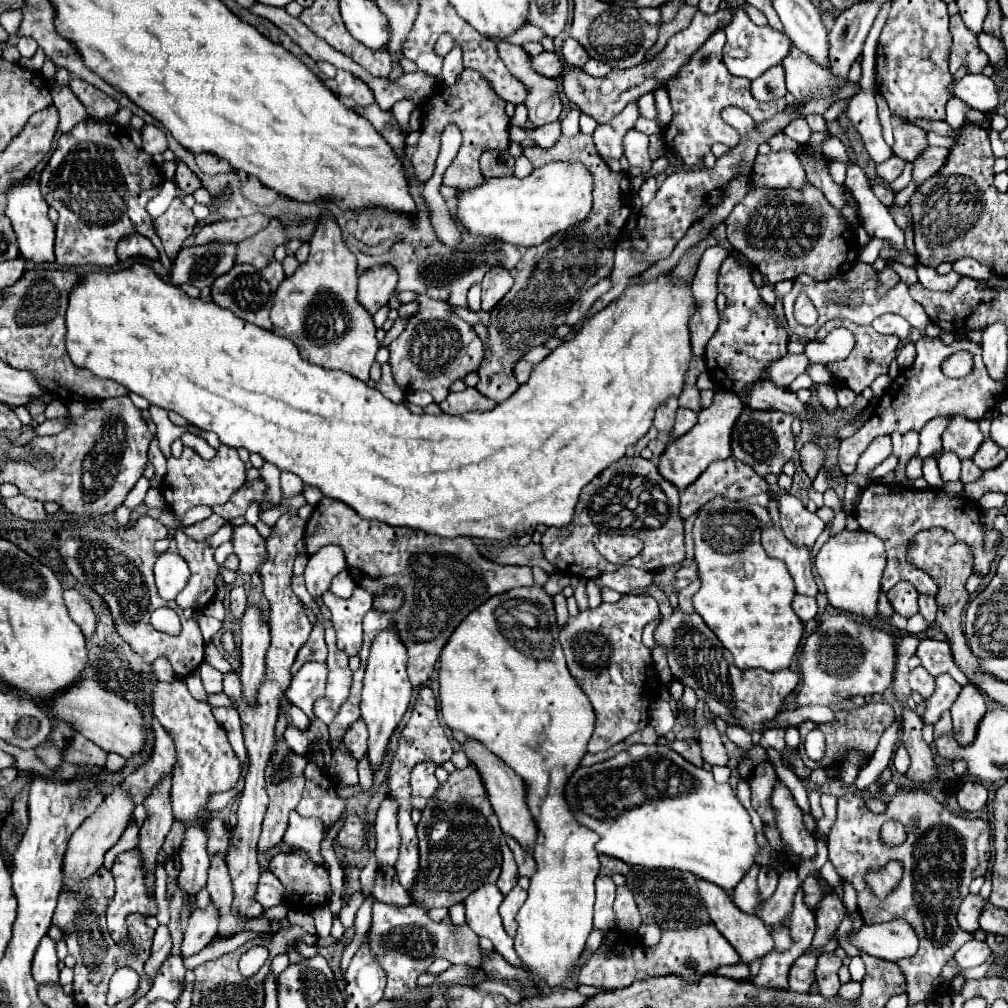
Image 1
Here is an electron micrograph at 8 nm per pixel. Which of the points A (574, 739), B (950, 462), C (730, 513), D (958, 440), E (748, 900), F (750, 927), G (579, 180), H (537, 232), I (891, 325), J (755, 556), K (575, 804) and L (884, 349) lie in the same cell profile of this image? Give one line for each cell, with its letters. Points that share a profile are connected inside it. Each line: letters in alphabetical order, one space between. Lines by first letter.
A
B
C J
D
E
F
G H
I
K
L

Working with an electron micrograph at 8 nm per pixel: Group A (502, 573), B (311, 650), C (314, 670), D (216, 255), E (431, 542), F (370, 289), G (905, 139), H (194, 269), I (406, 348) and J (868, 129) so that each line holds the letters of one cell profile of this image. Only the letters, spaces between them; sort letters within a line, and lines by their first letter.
A E
B
C
D H
F
G
I
J

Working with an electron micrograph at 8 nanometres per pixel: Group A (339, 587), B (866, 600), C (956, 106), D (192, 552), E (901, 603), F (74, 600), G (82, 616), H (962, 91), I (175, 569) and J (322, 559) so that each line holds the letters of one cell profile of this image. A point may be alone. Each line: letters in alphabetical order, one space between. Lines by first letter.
A
B
C
D
E
F G
H
I
J

